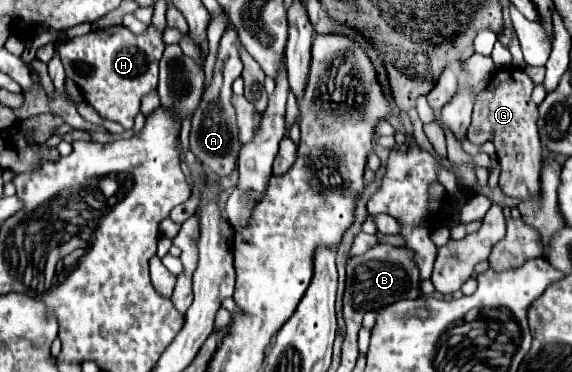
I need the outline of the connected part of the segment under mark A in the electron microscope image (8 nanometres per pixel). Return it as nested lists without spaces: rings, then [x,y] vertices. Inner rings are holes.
[[[229,27],[221,41],[219,41],[219,49],[217,49],[217,61],[213,67],[213,77],[211,83],[207,85],[199,107],[195,109],[193,117],[191,117],[191,133],[189,133],[189,149],[193,151],[193,155],[201,161],[203,169],[207,173],[215,173],[217,177],[229,177],[235,167],[237,167],[237,159],[241,153],[243,143],[237,139],[239,135],[239,127],[237,127],[237,115],[235,115],[235,107],[231,103],[233,91],[231,85],[233,81],[241,75],[241,59],[239,59],[239,39],[233,27]]]

